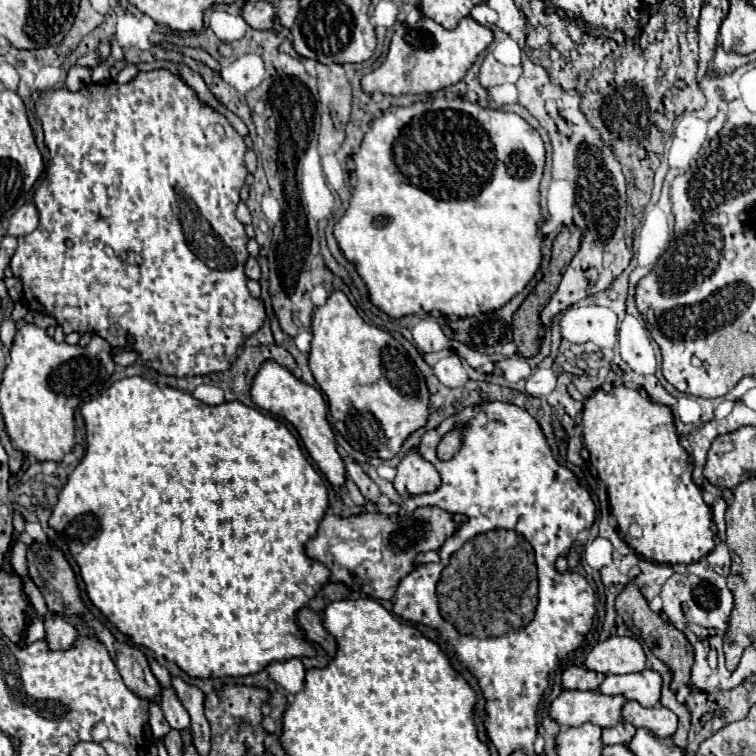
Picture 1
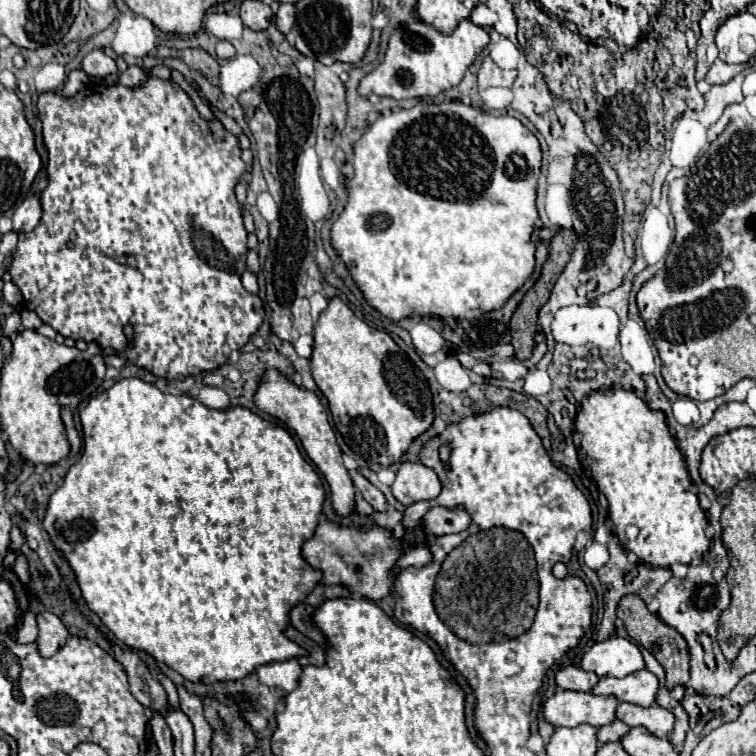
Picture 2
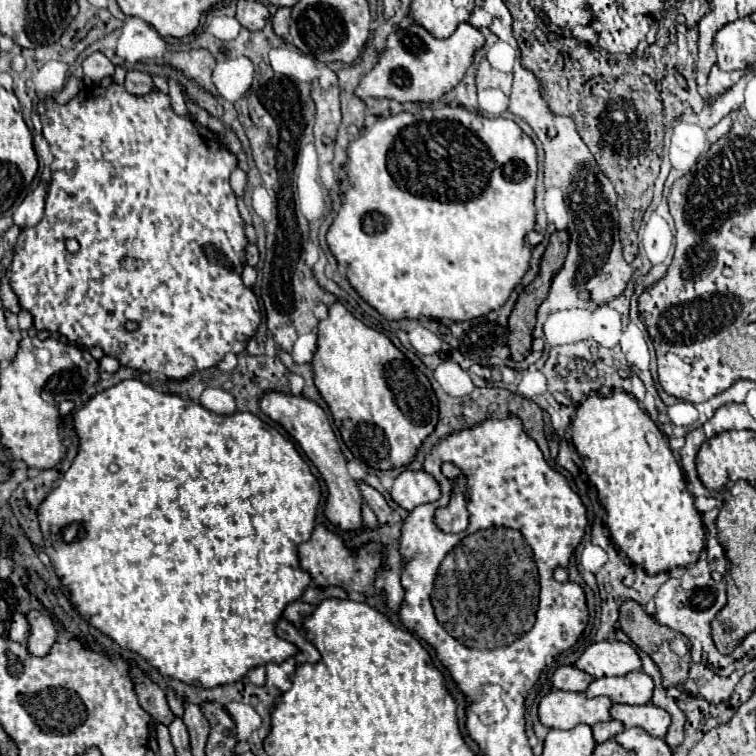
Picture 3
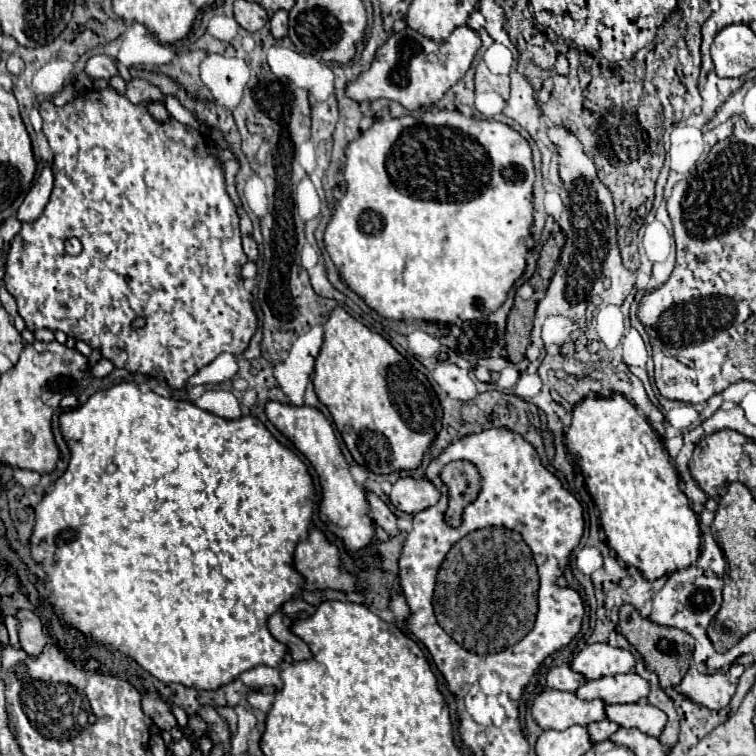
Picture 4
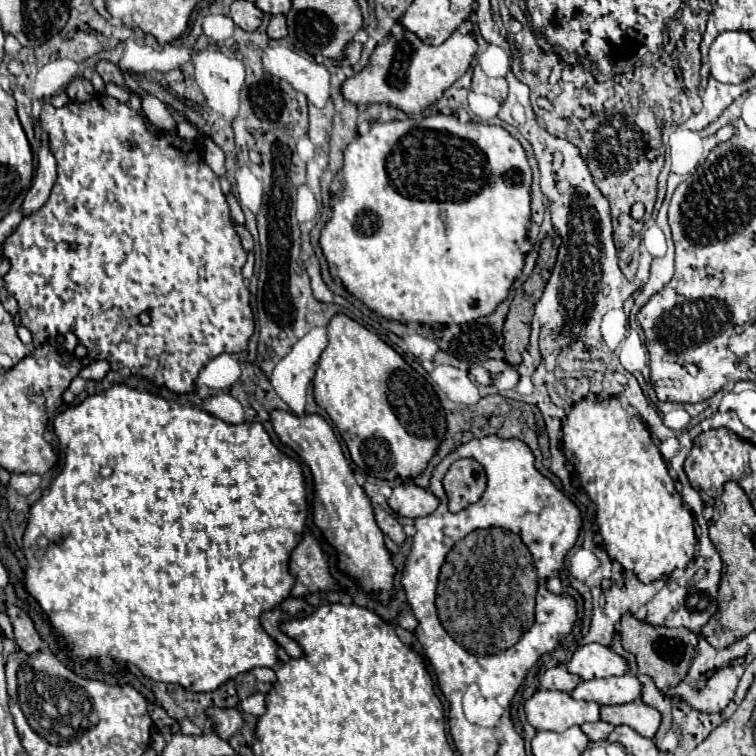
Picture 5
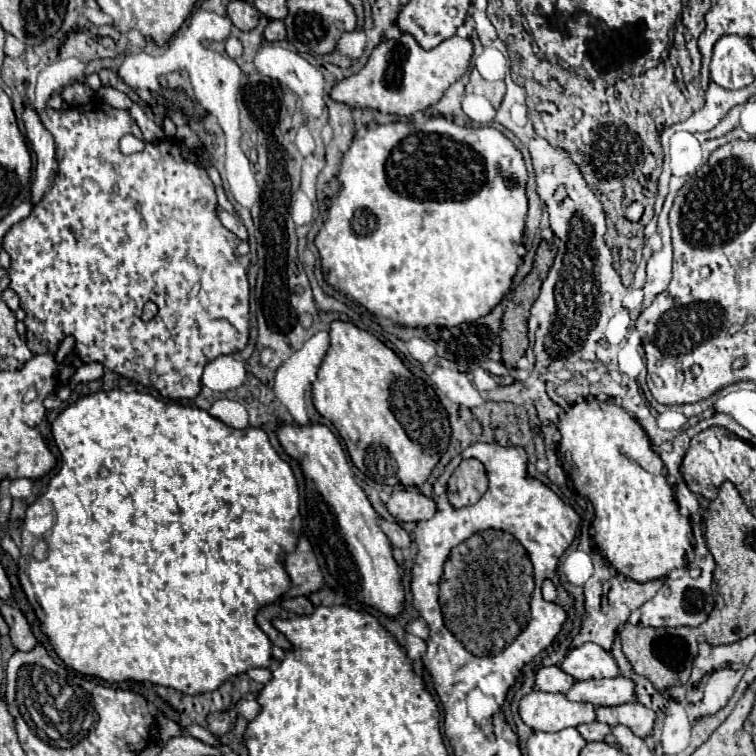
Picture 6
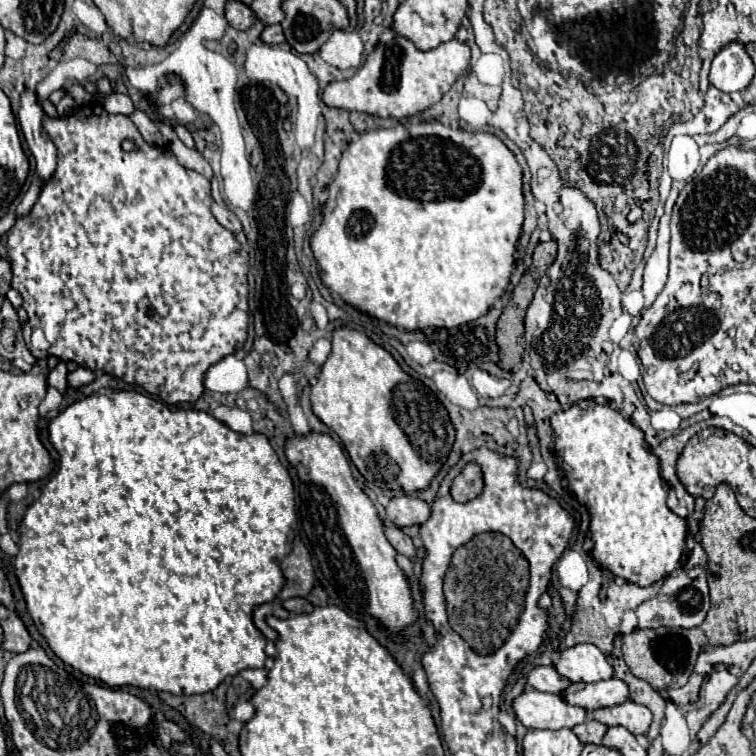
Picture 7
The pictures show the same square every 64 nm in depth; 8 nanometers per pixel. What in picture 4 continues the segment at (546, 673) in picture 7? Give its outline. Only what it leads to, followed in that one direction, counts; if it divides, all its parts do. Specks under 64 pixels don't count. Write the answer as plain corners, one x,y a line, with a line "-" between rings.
566,664
548,670
548,676
546,676
546,686
548,688
566,690
566,692
576,692
584,682
586,682
584,676
578,674
578,672
572,672

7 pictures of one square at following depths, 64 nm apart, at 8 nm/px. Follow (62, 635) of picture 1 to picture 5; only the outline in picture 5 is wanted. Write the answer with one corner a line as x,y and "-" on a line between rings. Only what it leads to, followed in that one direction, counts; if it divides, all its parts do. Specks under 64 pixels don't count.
8,606
6,608
6,614
14,626
14,638
16,638
16,644
22,652
30,654
30,652
36,652
40,648
40,636
38,632
34,630
34,624
32,620
28,618
28,614
18,608
18,606

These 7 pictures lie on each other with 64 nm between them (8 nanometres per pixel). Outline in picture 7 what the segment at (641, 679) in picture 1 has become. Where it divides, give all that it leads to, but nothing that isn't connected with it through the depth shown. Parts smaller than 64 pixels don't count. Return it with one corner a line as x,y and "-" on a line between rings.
618,678
602,680
596,684
578,682
578,684
570,684
564,690
562,698
572,706
580,706
586,712
592,712
602,706
618,706
618,704
626,702
628,700
628,686

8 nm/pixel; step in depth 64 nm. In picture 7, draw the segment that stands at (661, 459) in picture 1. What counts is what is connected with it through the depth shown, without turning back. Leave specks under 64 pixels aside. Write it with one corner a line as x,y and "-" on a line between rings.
584,400
582,404
572,404
568,410
562,410
558,414
554,414
550,418
550,426
552,426
552,432
556,436
556,442
554,446
562,446
562,462
568,466
568,472
566,472
566,480
568,480
568,488
574,492
576,500
580,504
584,504
590,512
590,532
592,532
592,542
594,542
594,548
592,548
592,558
606,570
610,570
614,576
618,578
624,578
626,582
632,582
632,584
638,584
638,586
650,586
658,580
664,580
672,570
676,570
680,566
680,556
686,548
686,520
676,516
674,512
668,510
666,506
666,496
668,496
668,490
666,490
666,484
664,480
660,478
660,466
658,466
658,458
648,450
646,442
644,442
644,434
640,428
636,428
630,420
626,420
620,412
612,410
610,406
600,406
592,400

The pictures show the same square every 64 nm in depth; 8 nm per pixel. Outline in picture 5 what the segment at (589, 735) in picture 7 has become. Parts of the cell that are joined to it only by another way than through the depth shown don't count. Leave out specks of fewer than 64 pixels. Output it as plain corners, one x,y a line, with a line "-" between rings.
602,720
592,722
592,724
582,724
580,728
582,728
582,732
588,736
588,740
592,740
592,742
594,742
594,740
604,740
604,738
614,730
612,724
602,722

